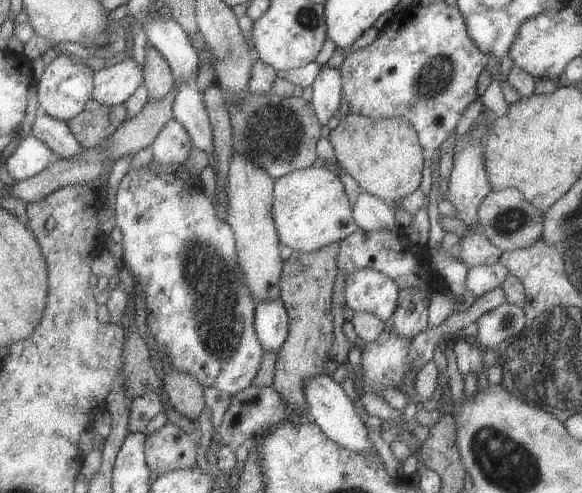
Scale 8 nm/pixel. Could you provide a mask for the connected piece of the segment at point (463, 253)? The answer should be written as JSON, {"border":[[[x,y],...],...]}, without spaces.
{"border":[[[478,228],[473,232],[468,231],[460,238],[460,261],[470,267],[479,265],[491,266],[499,262],[500,251],[493,246]]]}

